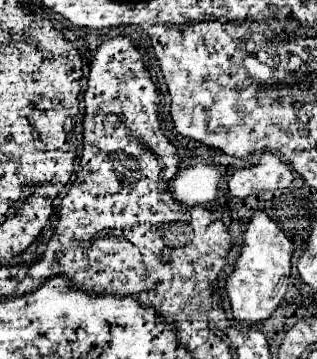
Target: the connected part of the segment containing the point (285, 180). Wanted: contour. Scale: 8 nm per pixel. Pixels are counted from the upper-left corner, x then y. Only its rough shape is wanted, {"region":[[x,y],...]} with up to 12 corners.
{"region":[[275,154],[235,170],[229,190],[247,198],[261,190],[289,188],[289,166]]}

